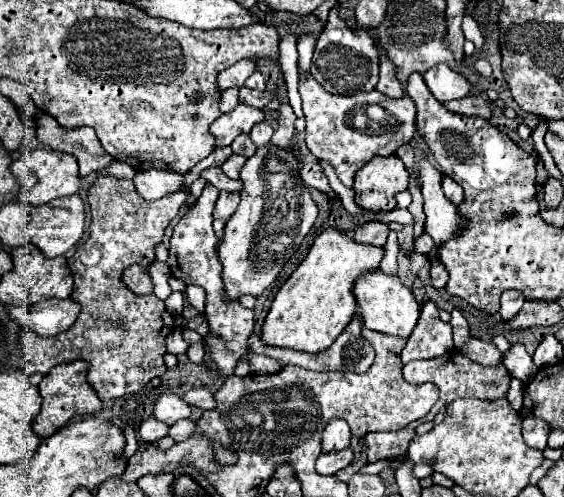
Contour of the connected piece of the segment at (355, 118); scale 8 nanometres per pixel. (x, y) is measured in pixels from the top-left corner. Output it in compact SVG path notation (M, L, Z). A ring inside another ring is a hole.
M311 76L305 80L301 78L299 82L299 94L303 98L303 114L307 120L307 130L305 130L305 142L307 148L317 156L329 160L335 170L337 178L351 188L355 172L373 156L389 156L395 154L397 146L403 142L409 142L415 134L415 104L409 96L403 98L389 98L377 90L371 92L359 92L353 96L335 96L329 94L323 86L319 86ZM379 104L389 116L395 118L395 124L387 126L373 126L373 122L367 118L367 106Z

